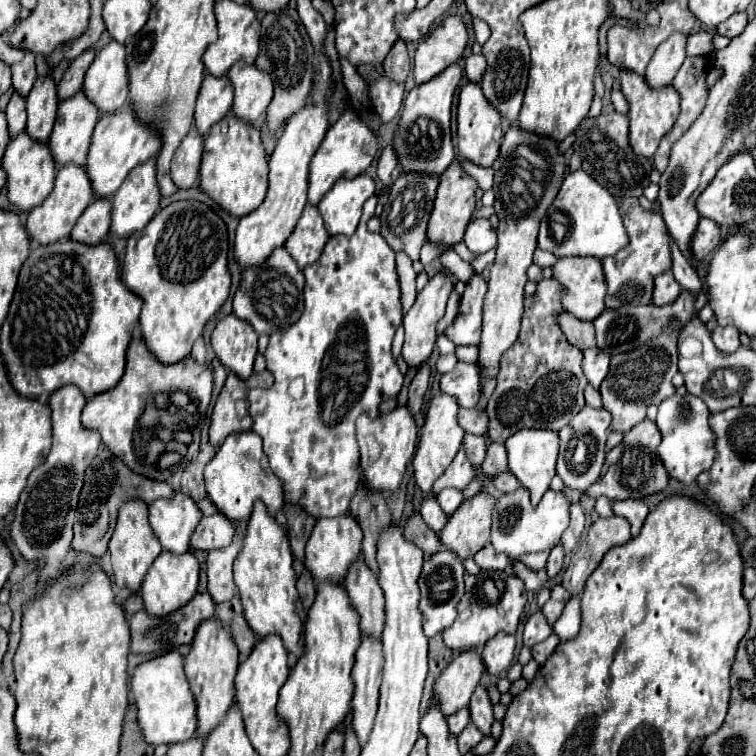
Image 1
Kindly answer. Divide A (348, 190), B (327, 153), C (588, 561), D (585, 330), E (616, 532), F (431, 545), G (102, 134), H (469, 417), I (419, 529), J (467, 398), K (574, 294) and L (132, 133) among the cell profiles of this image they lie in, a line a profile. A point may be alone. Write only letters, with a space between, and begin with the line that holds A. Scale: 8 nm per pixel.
A
B
C E
D
F I
G L
H
J
K

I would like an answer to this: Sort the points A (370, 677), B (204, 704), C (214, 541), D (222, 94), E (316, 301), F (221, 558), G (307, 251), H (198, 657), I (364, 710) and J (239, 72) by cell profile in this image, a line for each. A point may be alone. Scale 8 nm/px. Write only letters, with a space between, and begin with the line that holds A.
A I
B H
C
D
E
F
G
J

